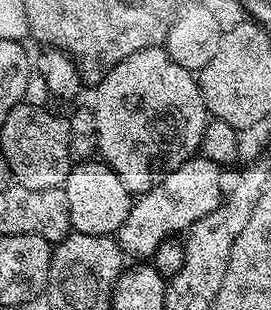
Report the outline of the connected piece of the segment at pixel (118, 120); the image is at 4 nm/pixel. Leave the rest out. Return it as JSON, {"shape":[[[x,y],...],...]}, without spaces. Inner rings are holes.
{"shape":[[[163,46],[147,47],[130,57],[126,57],[121,63],[114,64],[110,70],[104,72],[102,78],[95,84],[94,90],[96,90],[96,103],[94,102],[96,145],[99,158],[107,163],[110,169],[114,169],[114,173],[118,173],[118,177],[122,177],[122,185],[126,185],[128,191],[143,193],[150,190],[166,178],[172,170],[178,169],[183,162],[195,156],[201,150],[204,130],[208,127],[210,116],[208,114],[208,106],[204,103],[204,98],[200,92],[200,84],[197,76],[191,70],[183,68],[182,65],[178,65],[176,61],[172,60]]]}

